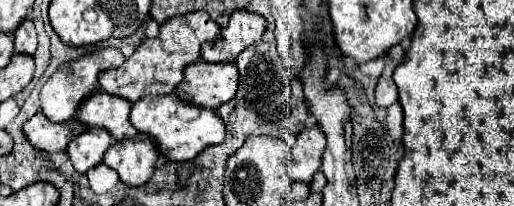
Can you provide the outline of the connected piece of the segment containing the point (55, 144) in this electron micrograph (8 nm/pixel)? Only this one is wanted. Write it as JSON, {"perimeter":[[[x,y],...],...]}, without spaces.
{"perimeter":[[[43,112],[29,118],[23,128],[31,146],[35,146],[37,150],[43,150],[43,152],[65,150],[67,144],[73,138],[77,138],[79,134],[83,134],[85,130],[87,130],[87,126],[83,126],[83,122],[79,122],[77,118],[63,122],[63,124],[55,124],[55,122],[47,122]]]}

